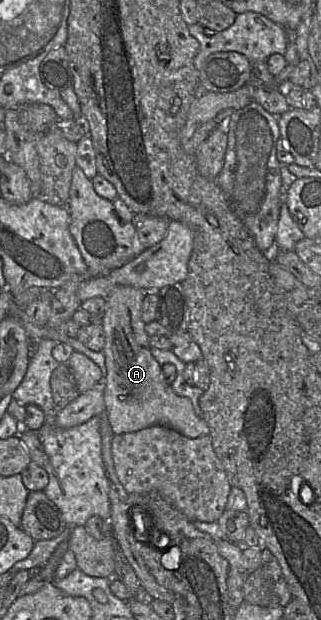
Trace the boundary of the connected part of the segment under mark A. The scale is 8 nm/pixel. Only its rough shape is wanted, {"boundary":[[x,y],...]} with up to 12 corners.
{"boundary":[[118,285],[102,318],[104,400],[118,435],[159,425],[208,436],[164,378],[141,318]]}

